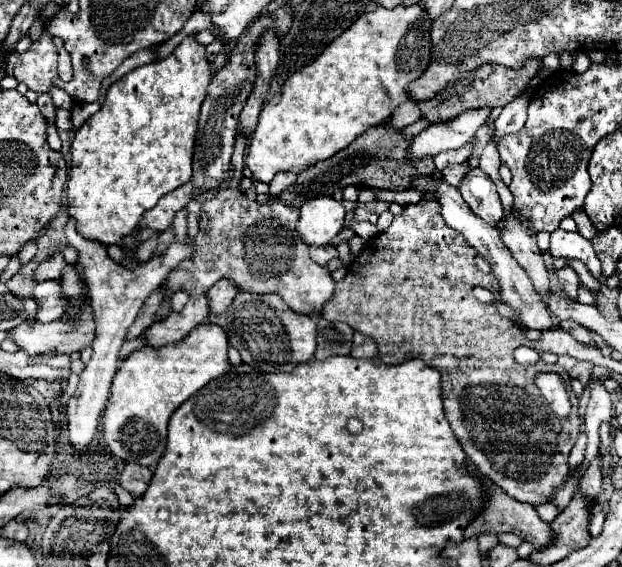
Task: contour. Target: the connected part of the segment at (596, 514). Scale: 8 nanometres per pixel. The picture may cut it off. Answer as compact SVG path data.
M597 500L591 502L591 534L593 534L593 536L599 536L599 534L601 534L601 530L603 530L603 520L605 520L605 516L603 516L601 504L599 504Z

